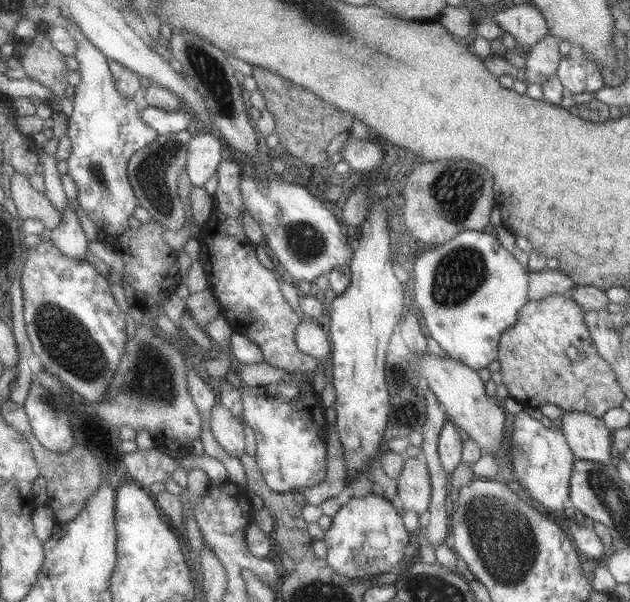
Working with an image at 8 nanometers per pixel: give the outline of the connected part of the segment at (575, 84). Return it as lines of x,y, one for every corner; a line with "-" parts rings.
568,56
561,57
555,75
560,79
563,89
572,95
595,93
604,84
597,63
586,57
576,60
570,60

